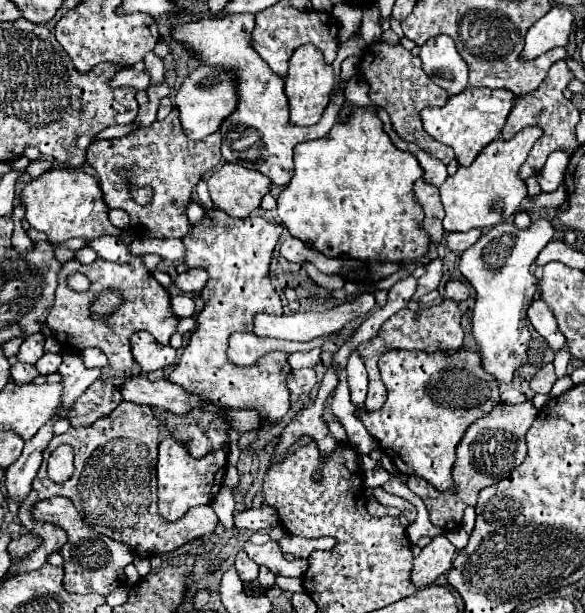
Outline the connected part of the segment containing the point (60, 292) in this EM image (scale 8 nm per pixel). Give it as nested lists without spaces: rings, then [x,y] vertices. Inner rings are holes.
[[[97,257],[91,265],[83,265],[77,259],[63,263],[63,267],[59,271],[59,287],[57,287],[55,305],[53,305],[51,313],[47,315],[47,325],[53,329],[55,339],[63,347],[75,349],[75,351],[83,351],[87,347],[99,347],[109,357],[109,365],[115,371],[127,371],[133,365],[133,357],[129,351],[129,337],[135,331],[147,331],[159,343],[167,345],[171,335],[177,331],[177,323],[179,323],[179,317],[175,317],[175,313],[171,313],[171,297],[169,297],[167,289],[155,281],[151,271],[147,271],[147,267],[143,265],[143,261],[139,257],[135,261],[123,263],[123,265],[105,261],[101,257]],[[75,271],[87,275],[87,279],[91,273],[97,273],[91,287],[83,293],[77,293],[71,287],[67,287],[67,273],[75,273]],[[105,289],[119,289],[123,293],[125,303],[121,305],[121,309],[115,315],[111,315],[105,321],[91,319],[89,305],[95,299],[95,295]]]

